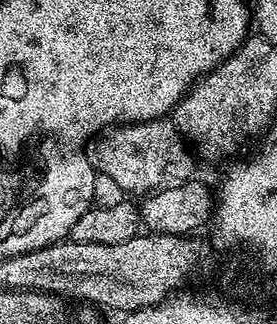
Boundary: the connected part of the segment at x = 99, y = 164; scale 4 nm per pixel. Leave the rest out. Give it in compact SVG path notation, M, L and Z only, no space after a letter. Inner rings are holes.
M169 119L112 126L104 130L91 145L92 168L97 173L111 175L111 179L119 183L126 195L148 195L190 180L194 176L192 156L190 146Z

